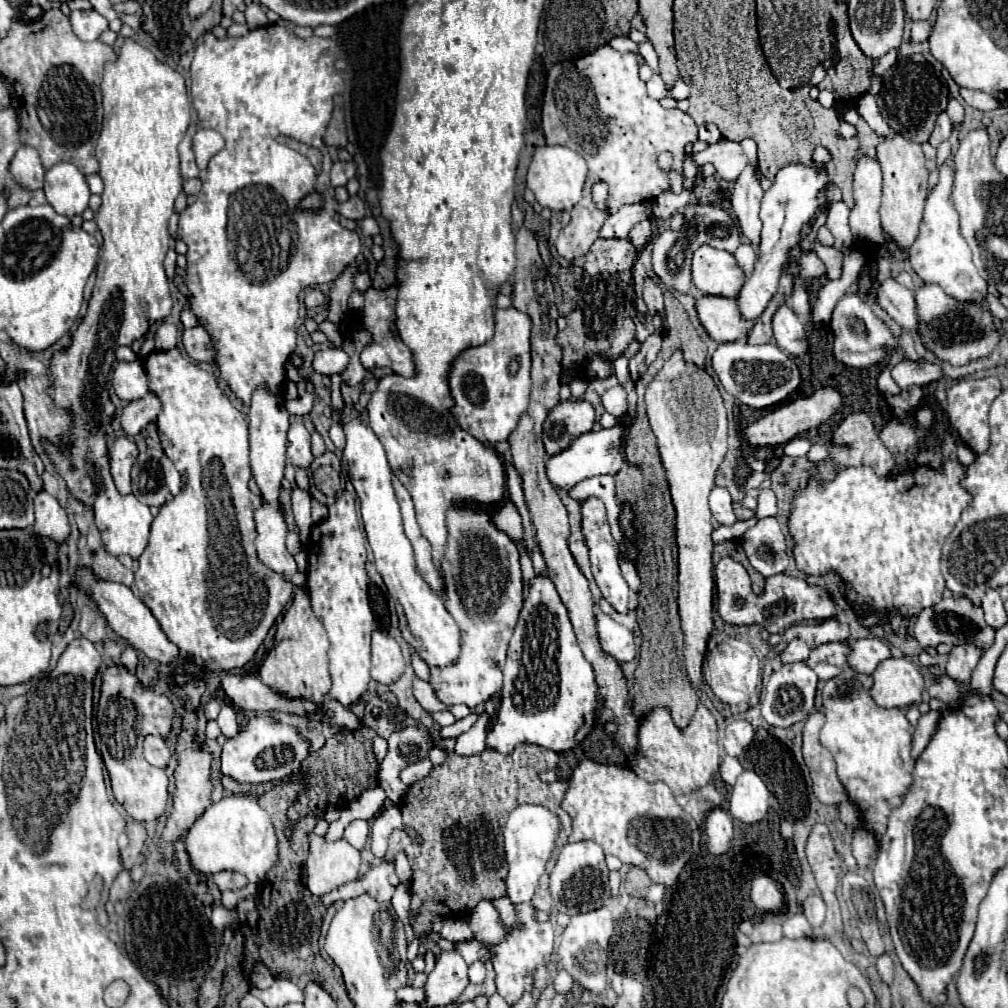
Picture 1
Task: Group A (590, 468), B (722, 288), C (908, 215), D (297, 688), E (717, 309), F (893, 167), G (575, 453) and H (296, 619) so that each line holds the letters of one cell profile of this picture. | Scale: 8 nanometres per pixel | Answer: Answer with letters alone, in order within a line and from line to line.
A G
B
C F
D H
E

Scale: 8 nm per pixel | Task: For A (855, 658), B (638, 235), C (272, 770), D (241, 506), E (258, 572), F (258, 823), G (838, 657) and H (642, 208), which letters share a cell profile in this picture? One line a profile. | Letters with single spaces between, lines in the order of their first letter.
A
B
C
D E
F
G
H

